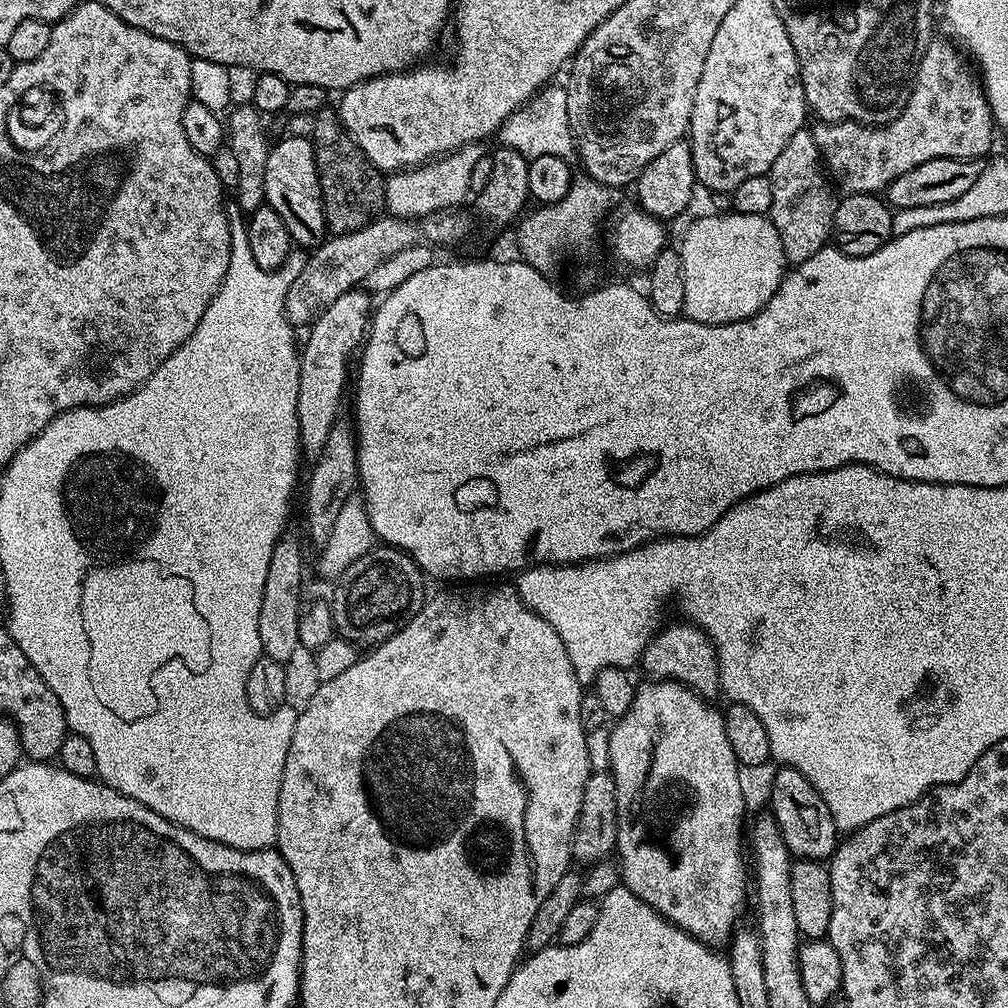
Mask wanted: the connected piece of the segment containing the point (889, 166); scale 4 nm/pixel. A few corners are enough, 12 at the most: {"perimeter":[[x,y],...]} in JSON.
{"perimeter":[[934,38],[889,124],[811,125],[837,189],[880,194],[934,158],[989,155],[961,49]]}

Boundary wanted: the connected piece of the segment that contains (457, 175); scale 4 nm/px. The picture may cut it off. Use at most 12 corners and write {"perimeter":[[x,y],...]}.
{"perimeter":[[480,142],[391,173],[383,207],[420,220],[469,199]]}

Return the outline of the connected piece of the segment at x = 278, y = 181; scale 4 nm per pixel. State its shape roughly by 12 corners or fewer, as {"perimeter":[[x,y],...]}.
{"perimeter":[[312,141],[268,150],[264,198],[293,245],[315,250],[326,225]]}

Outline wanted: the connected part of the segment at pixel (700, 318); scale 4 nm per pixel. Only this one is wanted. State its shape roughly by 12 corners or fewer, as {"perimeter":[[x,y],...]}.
{"perimeter":[[700,216],[678,243],[683,315],[750,318],[786,261],[768,216]]}

